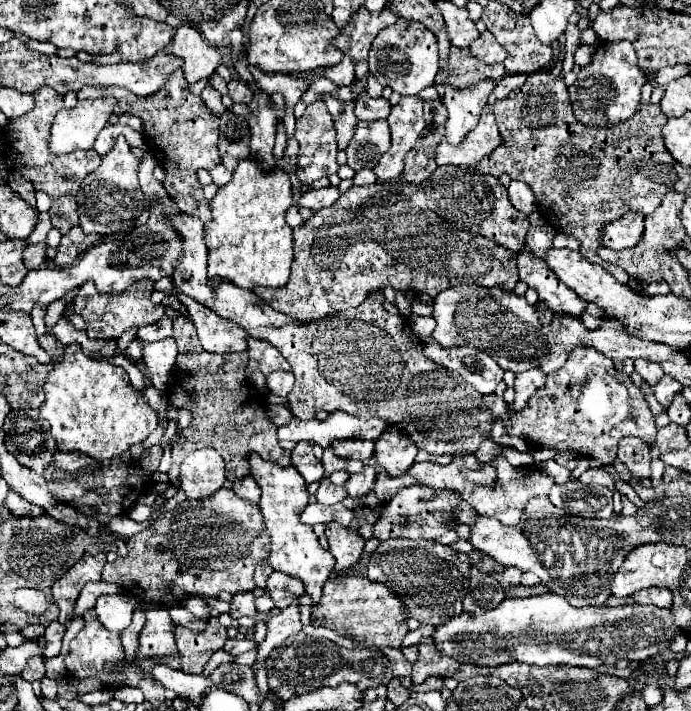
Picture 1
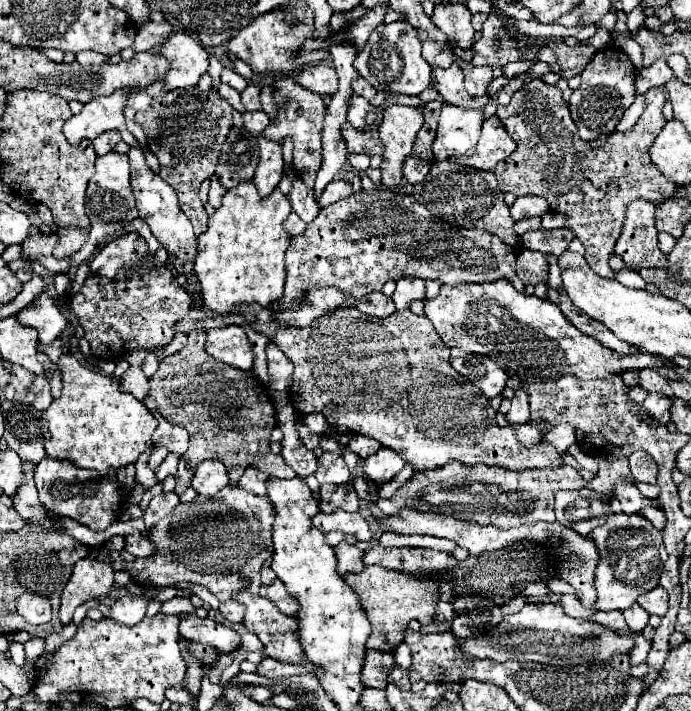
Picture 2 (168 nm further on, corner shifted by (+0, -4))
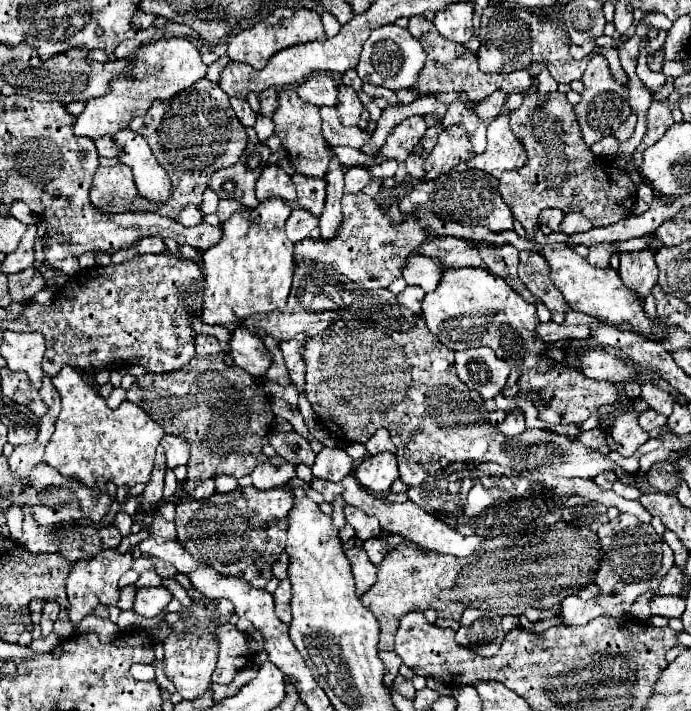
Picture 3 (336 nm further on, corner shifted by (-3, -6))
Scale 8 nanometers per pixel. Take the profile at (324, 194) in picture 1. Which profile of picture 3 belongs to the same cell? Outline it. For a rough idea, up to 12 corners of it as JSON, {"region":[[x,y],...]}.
{"region":[[367,168],[345,172],[345,194],[361,192],[371,180]]}

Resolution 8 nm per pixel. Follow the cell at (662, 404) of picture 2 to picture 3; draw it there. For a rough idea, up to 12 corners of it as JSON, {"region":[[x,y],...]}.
{"region":[[645,410],[639,416],[647,432],[667,424],[659,412]]}

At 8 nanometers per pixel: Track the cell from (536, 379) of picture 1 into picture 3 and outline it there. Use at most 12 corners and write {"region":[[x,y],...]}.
{"region":[[509,412],[497,430],[517,436],[525,430],[525,414]]}

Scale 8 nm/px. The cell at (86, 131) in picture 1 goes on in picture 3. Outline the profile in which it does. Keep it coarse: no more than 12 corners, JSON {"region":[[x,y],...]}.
{"region":[[187,38],[137,50],[133,74],[87,100],[75,136],[115,136],[153,100],[205,78]]}

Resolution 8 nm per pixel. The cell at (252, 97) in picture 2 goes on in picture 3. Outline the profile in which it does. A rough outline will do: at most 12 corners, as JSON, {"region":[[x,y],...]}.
{"region":[[277,90],[259,94],[259,114],[271,118],[277,110]]}

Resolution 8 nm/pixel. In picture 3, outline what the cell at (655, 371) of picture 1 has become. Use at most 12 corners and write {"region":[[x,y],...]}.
{"region":[[655,384],[641,386],[643,398],[653,410],[671,414],[673,396]]}

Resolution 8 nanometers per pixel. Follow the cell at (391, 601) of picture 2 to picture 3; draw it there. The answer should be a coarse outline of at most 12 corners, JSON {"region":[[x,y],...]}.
{"region":[[563,520],[467,558],[405,542],[361,602],[399,620],[547,610],[593,582],[597,534]]}

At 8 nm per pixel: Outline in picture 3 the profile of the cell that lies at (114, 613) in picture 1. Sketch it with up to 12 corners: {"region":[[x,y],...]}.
{"region":[[165,586],[139,588],[133,610],[159,616],[171,600]]}

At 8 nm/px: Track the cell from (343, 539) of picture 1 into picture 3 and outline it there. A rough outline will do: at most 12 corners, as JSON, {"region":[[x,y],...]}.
{"region":[[359,546],[345,550],[357,596],[375,584],[377,568]]}

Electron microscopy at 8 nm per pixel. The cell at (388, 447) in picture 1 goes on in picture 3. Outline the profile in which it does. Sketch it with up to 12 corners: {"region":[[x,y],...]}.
{"region":[[395,454],[363,458],[355,476],[367,490],[387,492],[399,478]]}

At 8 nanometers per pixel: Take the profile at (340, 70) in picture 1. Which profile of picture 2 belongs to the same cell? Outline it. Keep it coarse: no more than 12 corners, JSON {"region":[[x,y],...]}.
{"region":[[330,64],[300,70],[298,84],[316,94],[334,94],[336,70]]}

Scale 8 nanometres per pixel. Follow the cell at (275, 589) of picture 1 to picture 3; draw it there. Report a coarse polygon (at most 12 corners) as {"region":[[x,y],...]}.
{"region":[[281,580],[275,598],[275,612],[281,622],[289,624],[291,582]]}

